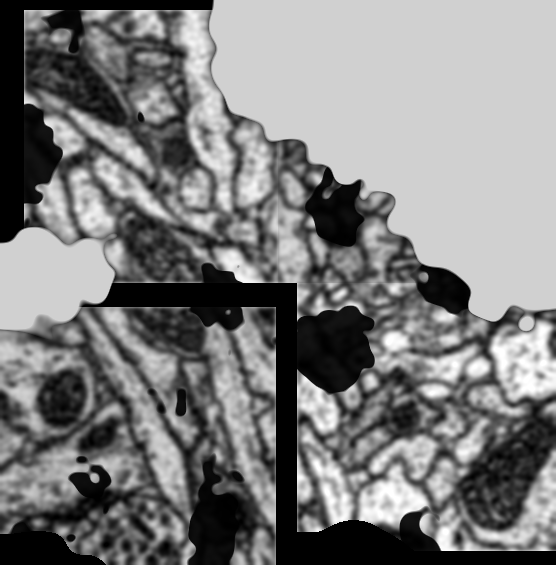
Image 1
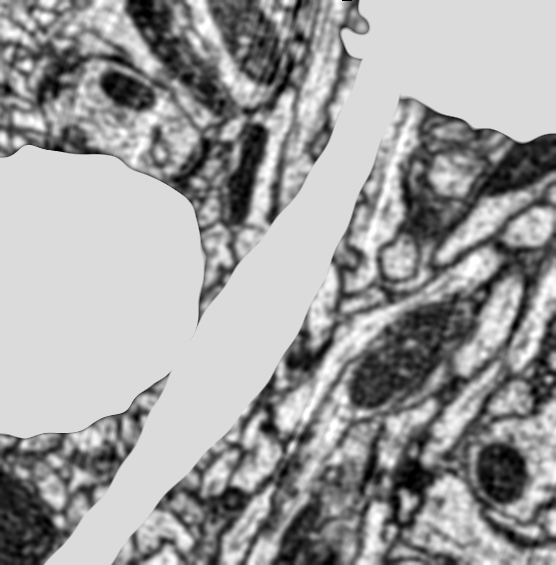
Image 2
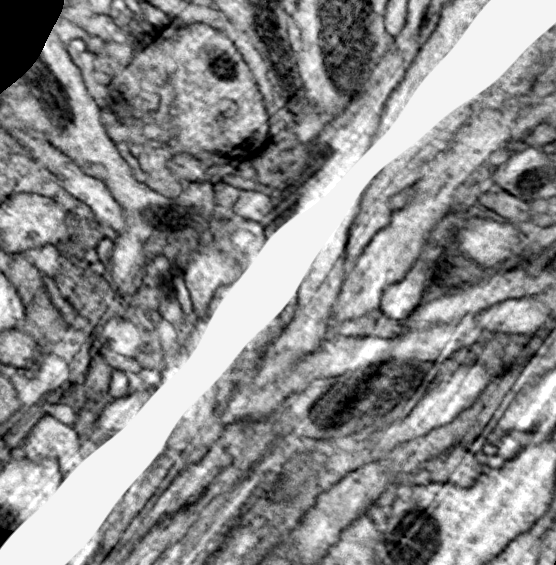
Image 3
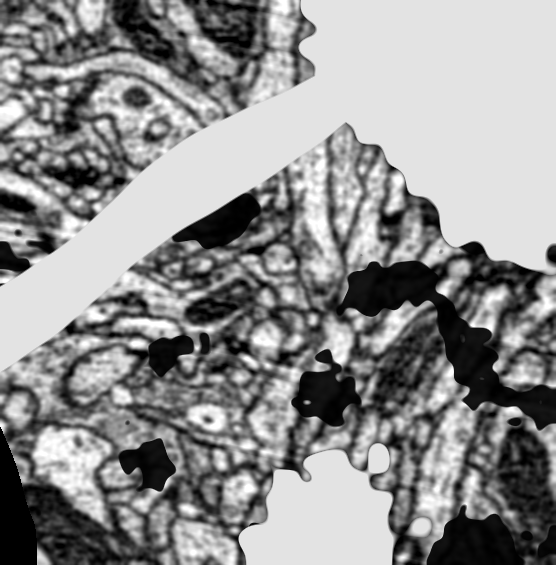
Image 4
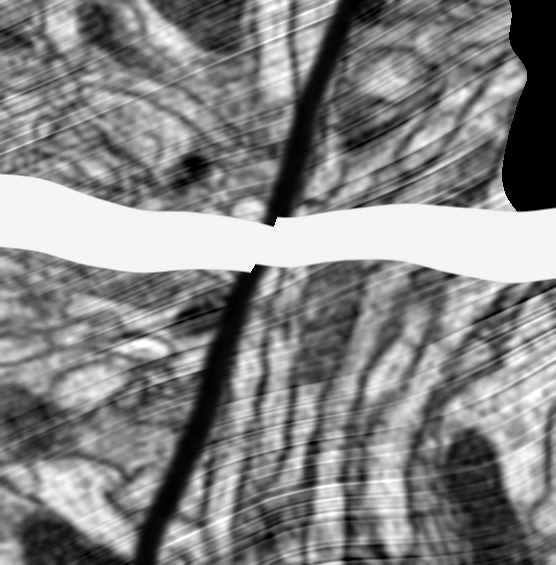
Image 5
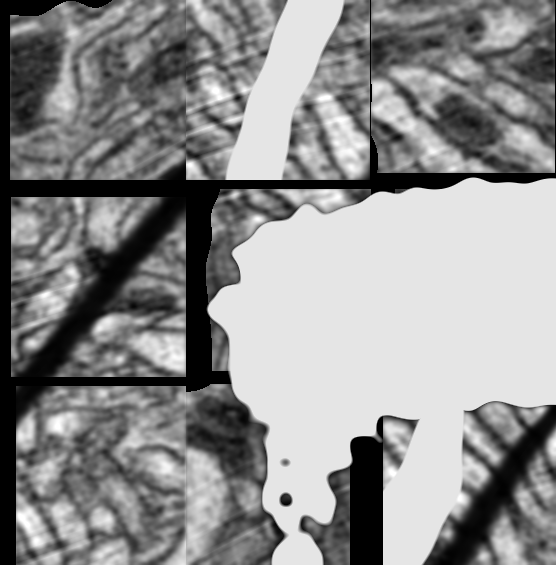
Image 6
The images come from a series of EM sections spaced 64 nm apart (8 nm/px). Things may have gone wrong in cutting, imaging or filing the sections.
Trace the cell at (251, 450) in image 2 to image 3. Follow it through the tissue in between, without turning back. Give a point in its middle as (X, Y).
(199, 421)

